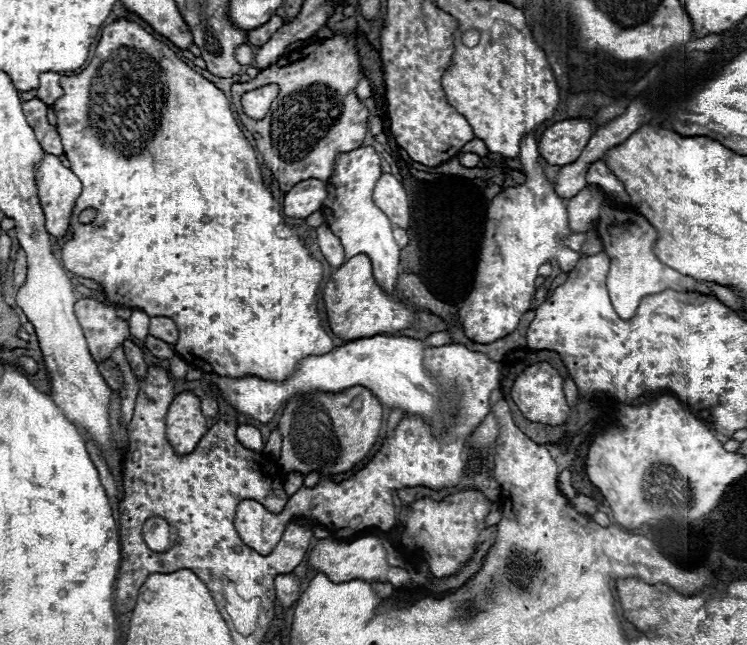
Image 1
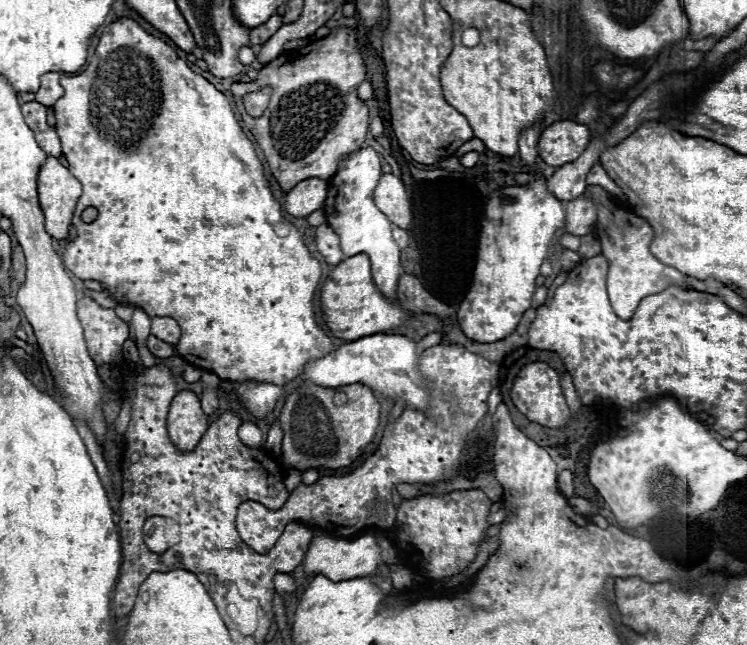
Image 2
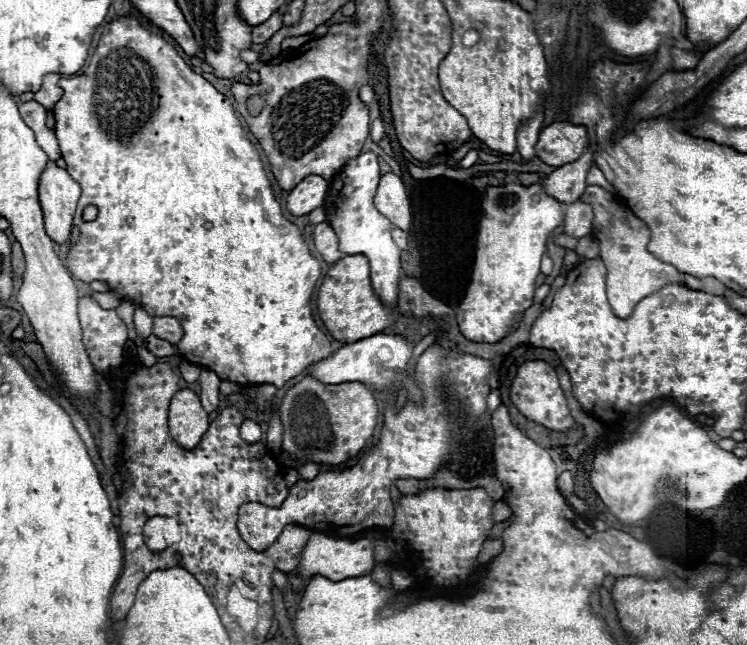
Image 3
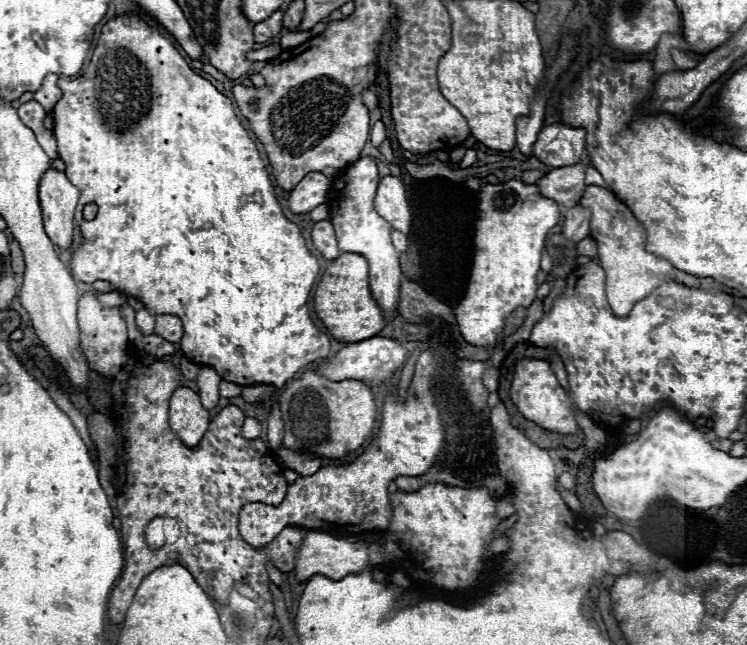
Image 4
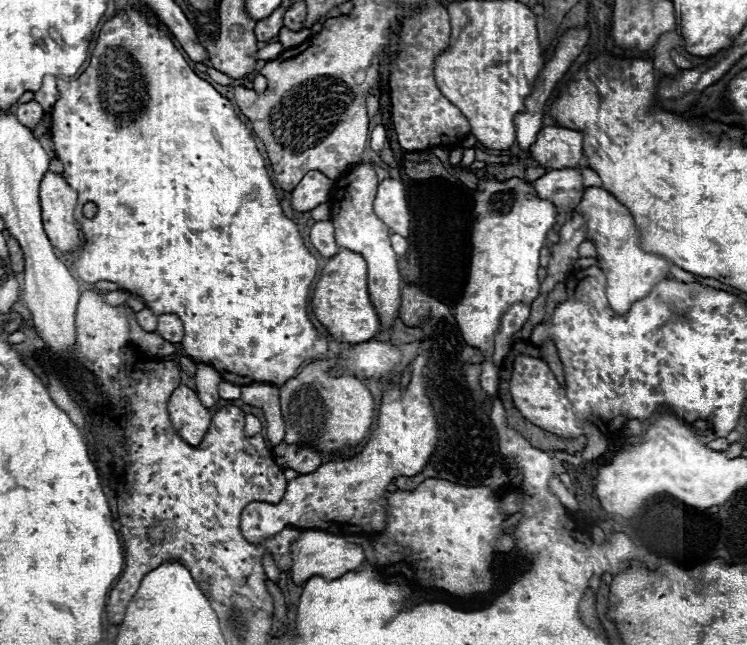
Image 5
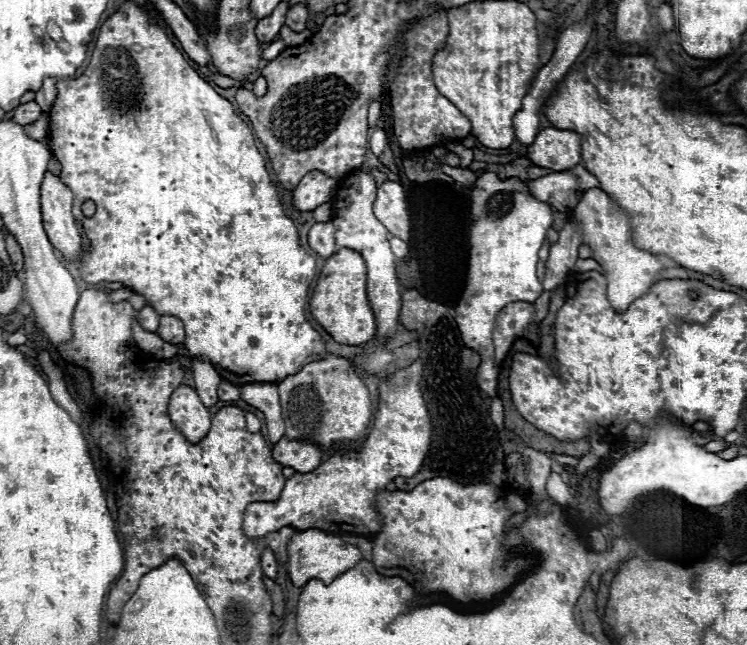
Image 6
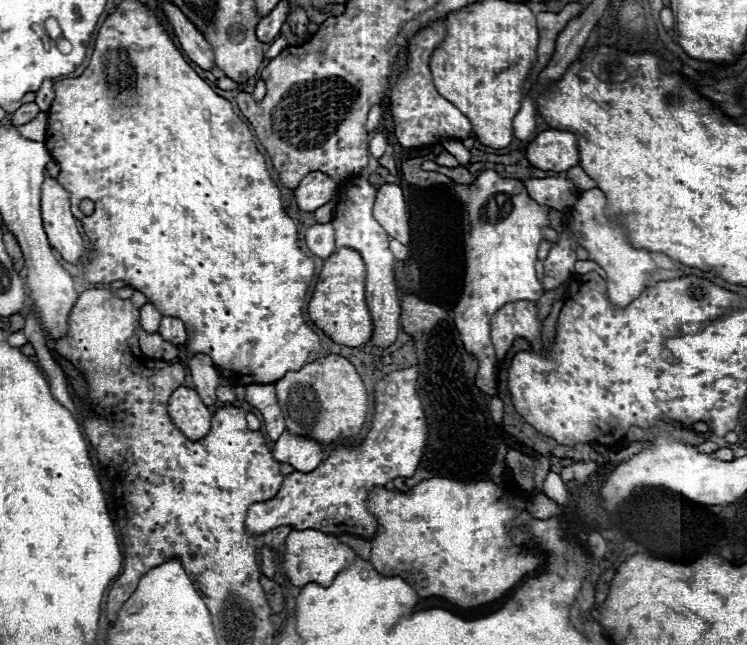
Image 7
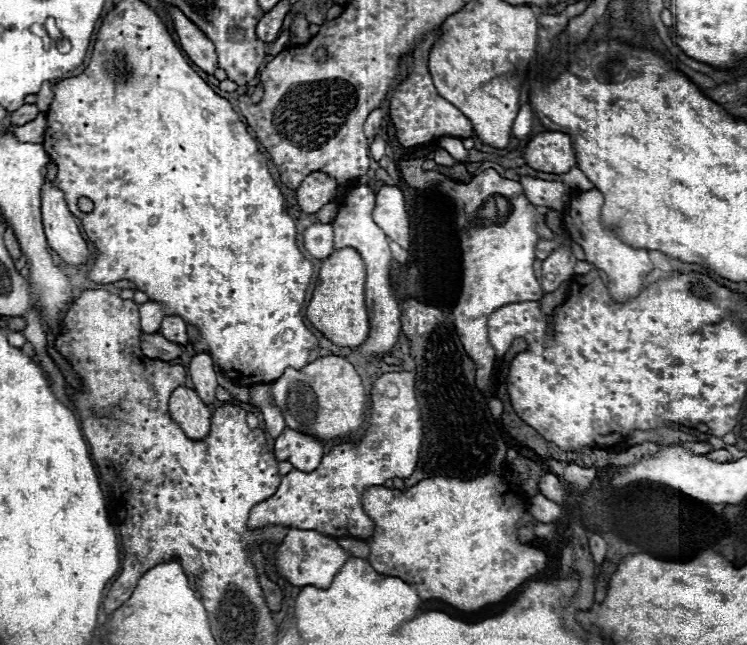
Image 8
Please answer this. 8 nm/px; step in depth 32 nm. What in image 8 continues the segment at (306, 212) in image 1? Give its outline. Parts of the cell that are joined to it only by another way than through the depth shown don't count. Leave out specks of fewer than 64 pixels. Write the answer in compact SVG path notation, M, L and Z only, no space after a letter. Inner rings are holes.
M312 172L310 176L304 178L300 188L296 190L296 198L304 212L316 214L320 208L324 208L328 202L334 200L336 188L338 182L334 178L330 178L324 172Z

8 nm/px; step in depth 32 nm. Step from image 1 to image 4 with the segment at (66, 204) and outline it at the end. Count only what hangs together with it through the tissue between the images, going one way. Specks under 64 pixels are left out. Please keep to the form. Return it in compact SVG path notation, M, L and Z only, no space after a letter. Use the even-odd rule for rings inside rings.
M48 170L40 180L40 206L44 228L52 244L62 250L74 246L74 208L78 204L78 188L72 186L64 172Z

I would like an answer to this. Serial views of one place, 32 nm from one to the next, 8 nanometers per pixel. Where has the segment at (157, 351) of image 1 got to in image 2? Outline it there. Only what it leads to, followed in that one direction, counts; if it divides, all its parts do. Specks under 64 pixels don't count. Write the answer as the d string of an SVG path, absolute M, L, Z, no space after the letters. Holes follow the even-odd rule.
M150 336L150 338L146 340L146 346L148 346L148 350L150 350L154 356L158 356L158 358L168 358L168 356L174 356L174 354L176 354L176 350L174 350L172 344L168 344L168 342L164 342L164 340L158 340L156 336Z

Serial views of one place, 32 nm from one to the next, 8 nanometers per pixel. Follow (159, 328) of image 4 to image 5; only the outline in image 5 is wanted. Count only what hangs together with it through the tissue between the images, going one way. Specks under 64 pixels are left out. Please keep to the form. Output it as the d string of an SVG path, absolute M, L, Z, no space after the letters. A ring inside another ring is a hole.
M164 314L164 316L158 316L158 328L156 328L156 334L160 334L164 340L172 342L172 344L178 344L182 342L182 322L180 318L172 316L172 314Z

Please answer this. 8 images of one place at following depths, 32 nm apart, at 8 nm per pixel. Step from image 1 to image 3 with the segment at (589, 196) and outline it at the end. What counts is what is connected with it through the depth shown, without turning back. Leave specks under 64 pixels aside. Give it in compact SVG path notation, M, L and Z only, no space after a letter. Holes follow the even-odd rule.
M582 200L572 206L564 206L564 234L572 238L584 238L592 228L592 208Z

